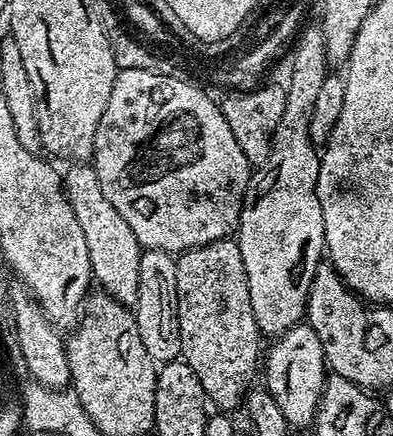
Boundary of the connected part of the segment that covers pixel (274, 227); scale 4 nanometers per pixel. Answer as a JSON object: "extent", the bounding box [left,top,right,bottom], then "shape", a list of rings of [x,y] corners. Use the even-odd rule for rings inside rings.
{"extent":[235,25,331,336],"shape":[[[320,25],[308,26],[300,31],[292,47],[293,63],[289,66],[289,82],[285,86],[283,117],[279,119],[273,133],[269,154],[260,163],[258,170],[261,171],[252,175],[250,184],[245,189],[245,199],[241,201],[241,215],[235,231],[235,241],[241,253],[243,268],[247,272],[247,288],[251,292],[251,312],[255,312],[255,324],[265,336],[283,335],[305,318],[309,289],[326,253],[323,208],[317,195],[321,155],[309,135],[309,129],[311,112],[315,112],[315,100],[319,97],[323,80],[331,73],[331,63],[325,54],[325,37]]]}

